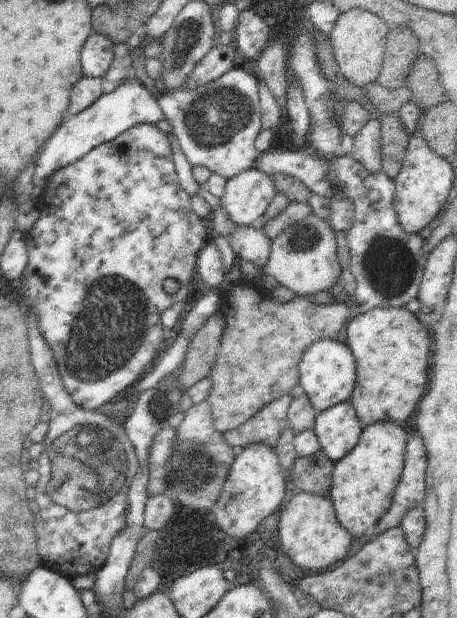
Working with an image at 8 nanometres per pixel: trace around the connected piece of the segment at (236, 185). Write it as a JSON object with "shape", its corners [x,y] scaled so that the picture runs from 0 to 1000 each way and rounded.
{"shape":[[[549,272],[497,291],[481,324],[519,367],[545,367],[578,348],[604,312],[597,288]]]}

